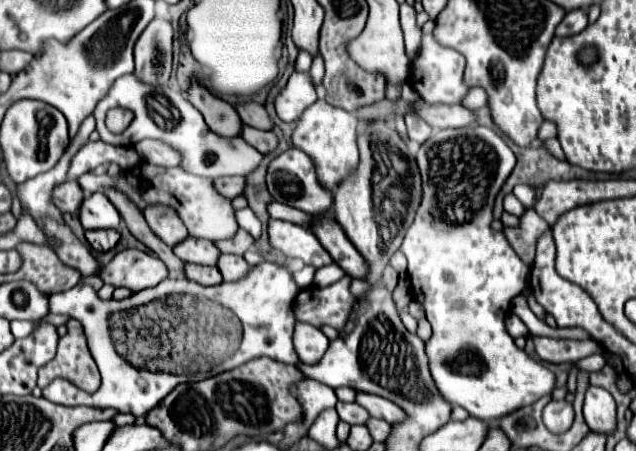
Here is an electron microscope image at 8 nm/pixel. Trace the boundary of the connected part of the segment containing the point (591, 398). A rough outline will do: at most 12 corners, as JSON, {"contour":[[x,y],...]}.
{"contour":[[590,385],[582,411],[592,431],[616,427],[616,403],[606,389]]}

